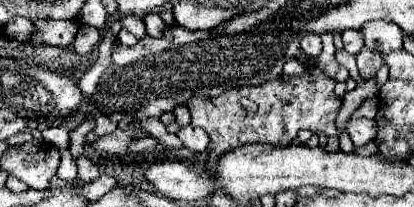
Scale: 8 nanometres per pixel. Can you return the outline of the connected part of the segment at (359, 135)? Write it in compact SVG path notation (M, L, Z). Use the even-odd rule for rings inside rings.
M350 116L346 124L346 132L350 134L354 146L364 146L376 138L376 122L366 120L362 116Z

